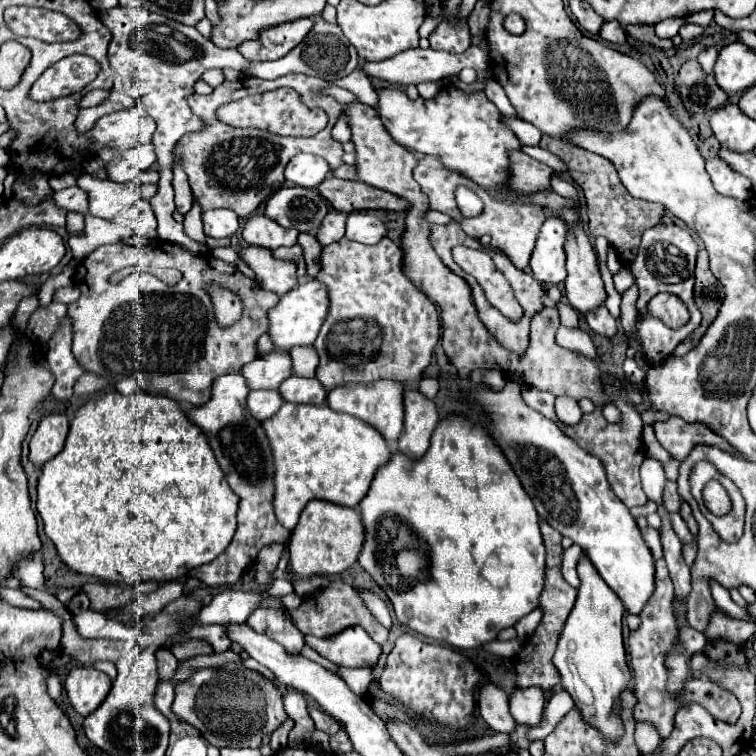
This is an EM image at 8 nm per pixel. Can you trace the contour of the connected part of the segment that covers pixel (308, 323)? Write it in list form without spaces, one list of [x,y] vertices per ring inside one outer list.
[[[315,279],[301,283],[297,289],[285,293],[275,307],[269,309],[269,337],[273,345],[279,351],[289,351],[297,345],[313,345],[313,339],[317,337],[317,331],[321,329],[321,323],[325,321],[329,309],[329,297],[323,287],[323,283],[317,283]]]

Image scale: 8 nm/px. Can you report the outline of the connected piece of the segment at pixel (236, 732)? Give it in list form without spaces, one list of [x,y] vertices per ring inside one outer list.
[[[227,663],[225,667],[193,671],[189,679],[175,683],[175,701],[171,711],[175,717],[195,727],[217,749],[257,749],[263,737],[271,735],[285,721],[279,687],[261,673],[247,669],[243,663]]]

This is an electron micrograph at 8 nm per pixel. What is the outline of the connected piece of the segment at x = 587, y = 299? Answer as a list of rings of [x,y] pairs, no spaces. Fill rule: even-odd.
[[[581,227],[573,233],[567,233],[565,241],[567,253],[567,299],[573,309],[587,315],[607,301],[607,291],[597,267],[597,255],[591,245],[591,239]]]

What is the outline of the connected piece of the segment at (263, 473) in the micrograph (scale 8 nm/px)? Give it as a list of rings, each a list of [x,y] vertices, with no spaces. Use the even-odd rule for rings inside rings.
[[[229,373],[221,375],[213,381],[211,387],[211,399],[199,407],[193,407],[187,411],[187,417],[201,427],[205,437],[209,439],[209,445],[219,461],[219,467],[223,469],[227,483],[231,489],[239,495],[239,513],[237,513],[237,531],[231,541],[231,545],[221,553],[221,557],[213,559],[207,565],[201,565],[193,571],[203,583],[219,587],[219,585],[233,585],[241,581],[241,575],[247,567],[251,567],[259,555],[259,551],[265,545],[271,543],[287,543],[289,529],[281,527],[277,523],[271,499],[273,499],[273,465],[269,455],[269,445],[265,439],[265,433],[261,431],[261,423],[255,421],[245,411],[245,395],[249,393],[245,379],[241,373]],[[227,427],[227,435],[223,433]],[[259,429],[259,433],[257,433]]]

